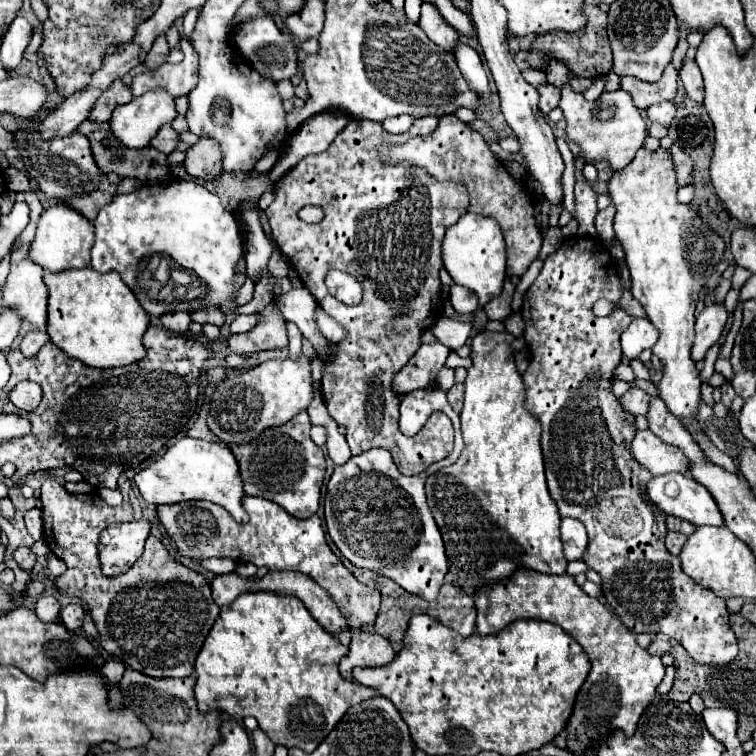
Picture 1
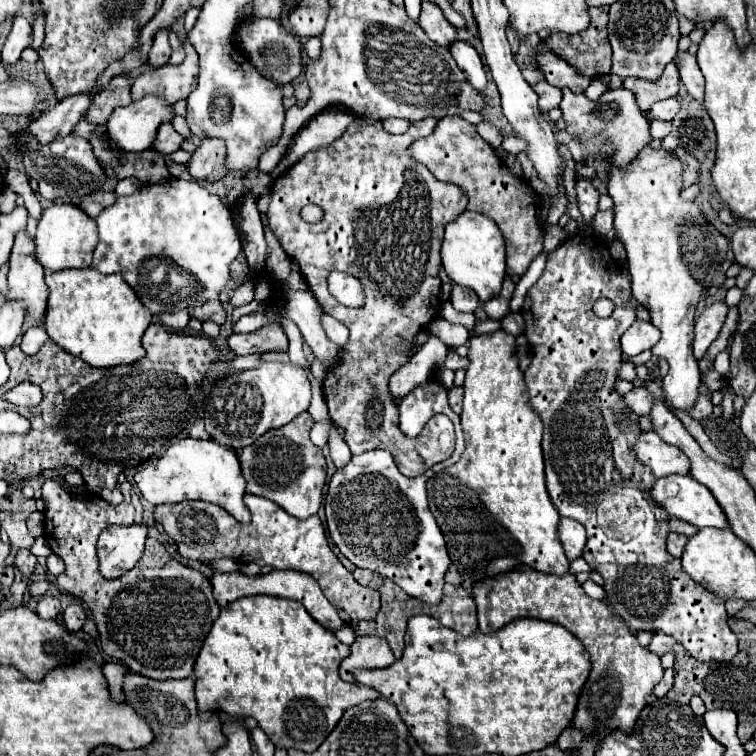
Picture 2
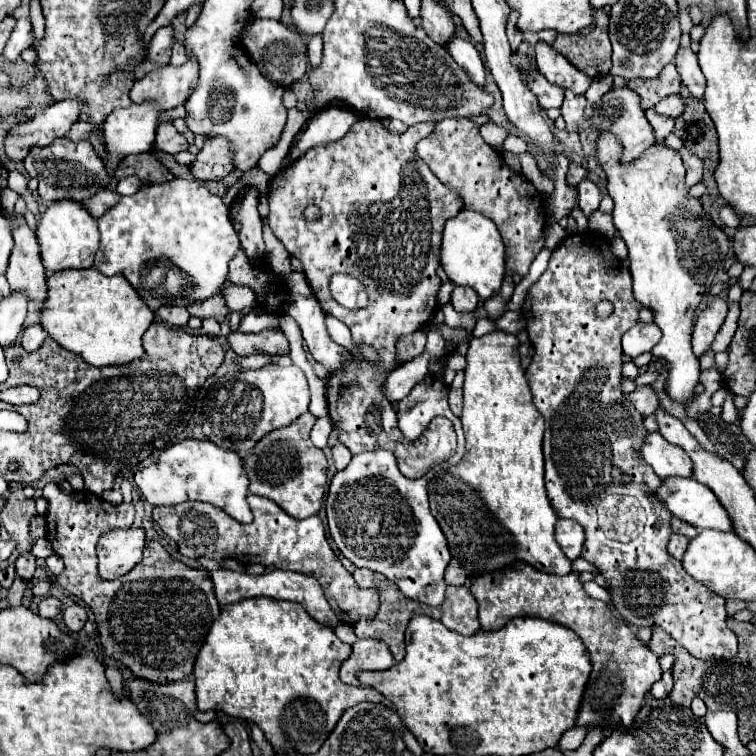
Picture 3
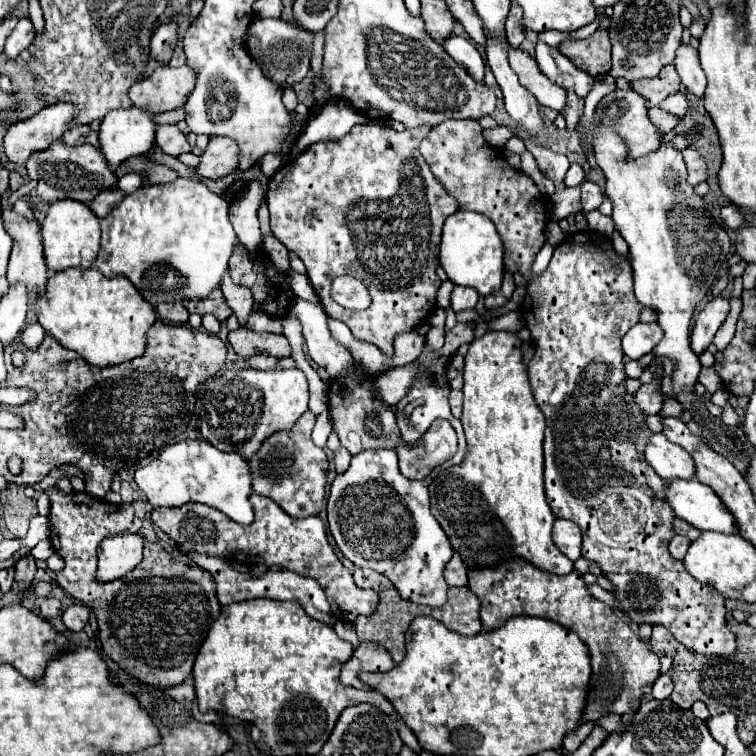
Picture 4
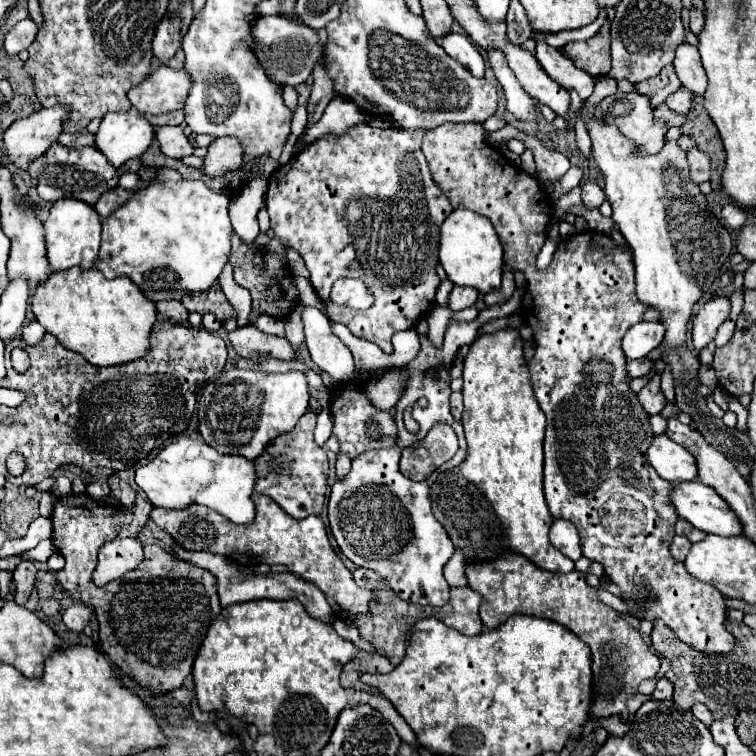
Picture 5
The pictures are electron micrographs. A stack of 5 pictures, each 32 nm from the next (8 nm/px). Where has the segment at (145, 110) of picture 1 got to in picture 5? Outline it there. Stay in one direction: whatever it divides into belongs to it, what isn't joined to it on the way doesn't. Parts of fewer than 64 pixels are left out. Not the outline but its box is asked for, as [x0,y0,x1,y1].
[96,108,154,168]

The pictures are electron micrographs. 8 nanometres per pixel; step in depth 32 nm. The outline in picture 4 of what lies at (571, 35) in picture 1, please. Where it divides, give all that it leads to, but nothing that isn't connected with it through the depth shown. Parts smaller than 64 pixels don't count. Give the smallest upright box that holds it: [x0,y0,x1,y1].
[558,14,610,78]

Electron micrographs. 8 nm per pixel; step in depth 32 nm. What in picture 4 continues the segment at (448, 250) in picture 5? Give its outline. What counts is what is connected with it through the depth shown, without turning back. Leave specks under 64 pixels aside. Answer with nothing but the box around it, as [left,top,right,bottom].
[440,210,504,296]

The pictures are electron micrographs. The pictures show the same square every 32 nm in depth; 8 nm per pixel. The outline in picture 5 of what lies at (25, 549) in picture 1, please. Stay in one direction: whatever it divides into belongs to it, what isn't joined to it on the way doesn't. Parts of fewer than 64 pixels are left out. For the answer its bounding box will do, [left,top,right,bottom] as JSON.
[14,560,36,604]

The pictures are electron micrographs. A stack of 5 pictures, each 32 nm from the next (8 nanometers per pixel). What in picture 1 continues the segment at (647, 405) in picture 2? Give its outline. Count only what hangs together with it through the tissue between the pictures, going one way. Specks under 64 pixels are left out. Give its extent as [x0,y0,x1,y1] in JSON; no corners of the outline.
[620,386,648,416]

